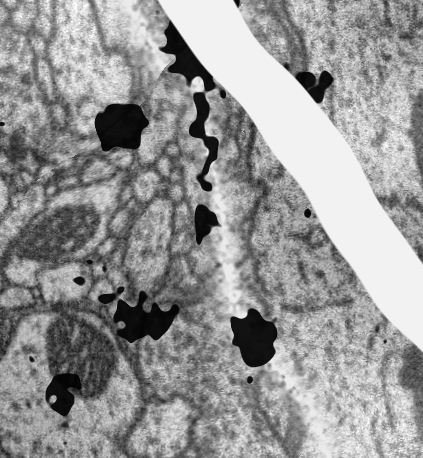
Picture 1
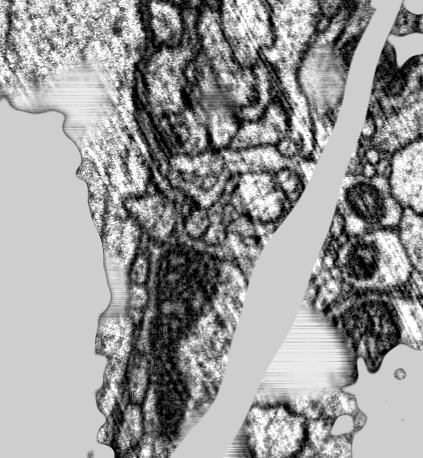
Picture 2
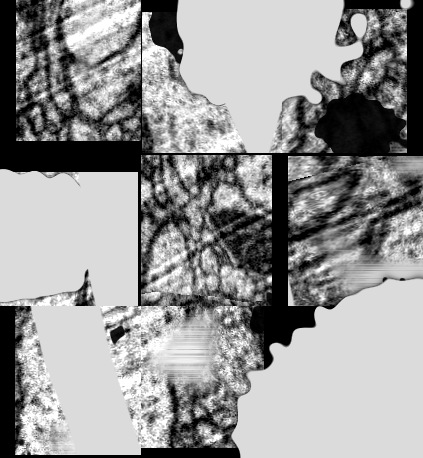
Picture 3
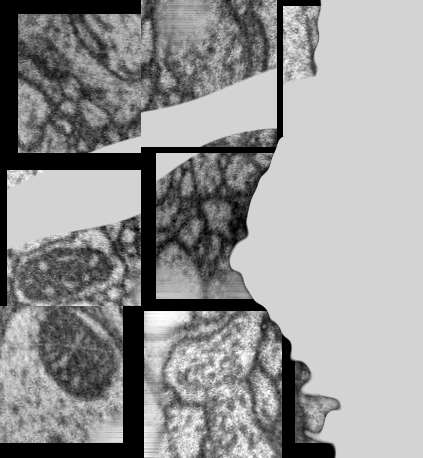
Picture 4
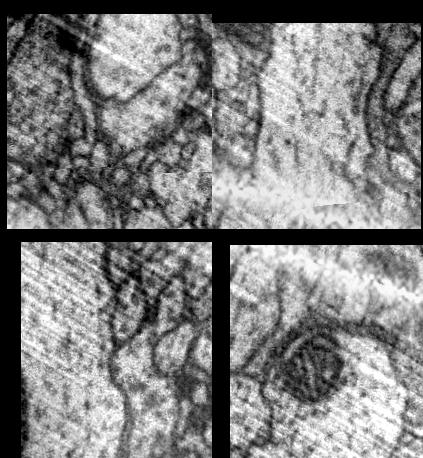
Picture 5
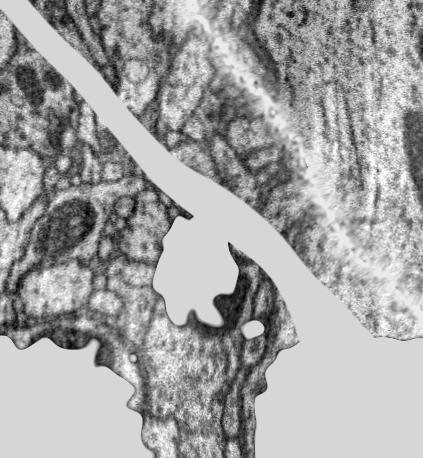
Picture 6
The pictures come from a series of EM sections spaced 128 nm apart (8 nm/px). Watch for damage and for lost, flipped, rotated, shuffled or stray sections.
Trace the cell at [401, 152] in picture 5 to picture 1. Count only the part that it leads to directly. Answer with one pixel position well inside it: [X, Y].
[230, 152]

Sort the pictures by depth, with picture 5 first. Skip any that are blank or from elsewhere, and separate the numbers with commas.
5, 3, 4, 1, 6, 2

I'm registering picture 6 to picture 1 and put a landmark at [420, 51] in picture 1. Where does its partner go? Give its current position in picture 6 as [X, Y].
[402, 69]

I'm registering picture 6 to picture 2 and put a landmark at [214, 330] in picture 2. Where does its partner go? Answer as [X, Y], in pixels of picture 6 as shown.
[177, 365]

